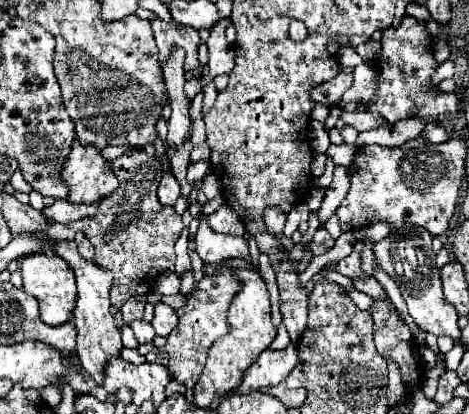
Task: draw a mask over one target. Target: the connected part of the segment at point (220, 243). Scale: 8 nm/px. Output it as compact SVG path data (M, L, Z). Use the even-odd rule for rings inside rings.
M206 217L200 219L200 227L198 227L198 235L196 235L196 251L206 265L216 265L222 259L232 259L232 257L250 261L248 243L242 237L216 233L206 223Z

